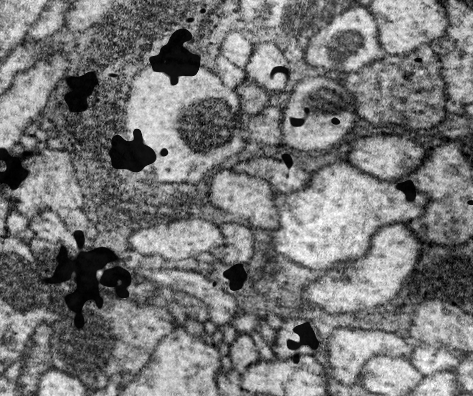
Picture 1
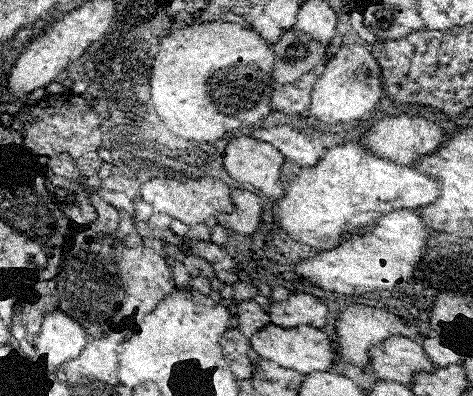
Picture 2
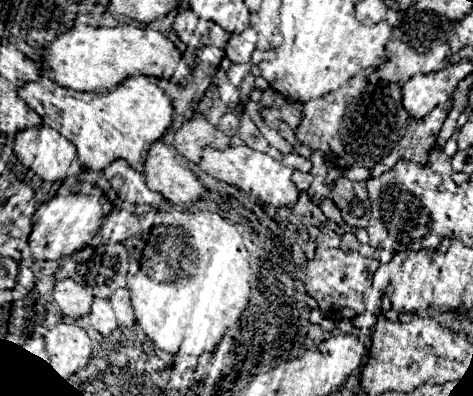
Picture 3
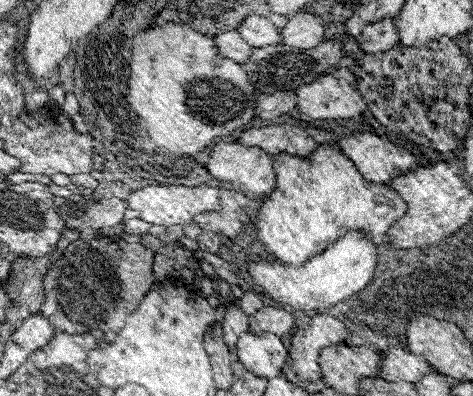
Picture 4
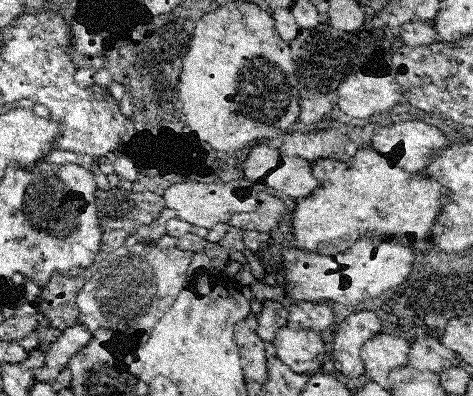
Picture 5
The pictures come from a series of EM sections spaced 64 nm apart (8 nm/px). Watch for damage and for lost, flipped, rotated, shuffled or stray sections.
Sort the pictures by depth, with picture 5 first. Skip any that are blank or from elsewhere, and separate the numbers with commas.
5, 4, 3, 2, 1

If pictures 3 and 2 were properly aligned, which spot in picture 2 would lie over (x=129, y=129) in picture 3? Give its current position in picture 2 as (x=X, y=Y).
(x=307, y=195)

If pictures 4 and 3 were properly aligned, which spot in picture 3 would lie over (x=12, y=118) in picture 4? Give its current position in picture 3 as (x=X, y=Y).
(x=370, y=321)

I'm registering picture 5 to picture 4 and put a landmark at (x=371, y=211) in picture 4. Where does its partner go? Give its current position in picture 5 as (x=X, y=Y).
(x=418, y=204)

